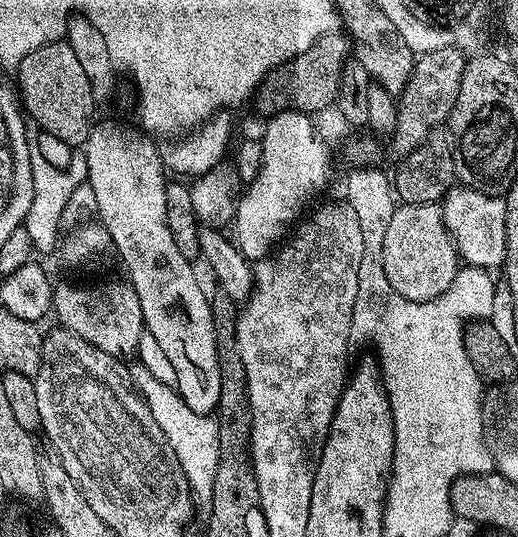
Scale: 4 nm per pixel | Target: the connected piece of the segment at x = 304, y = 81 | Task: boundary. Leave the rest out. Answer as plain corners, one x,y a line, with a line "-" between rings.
332,31
321,35
301,55
293,60
281,64
262,80
253,95
256,112
265,117
272,117
276,113
290,112
316,115
322,109
336,104
341,83
341,71
346,67
353,53
353,45
348,34
343,31

